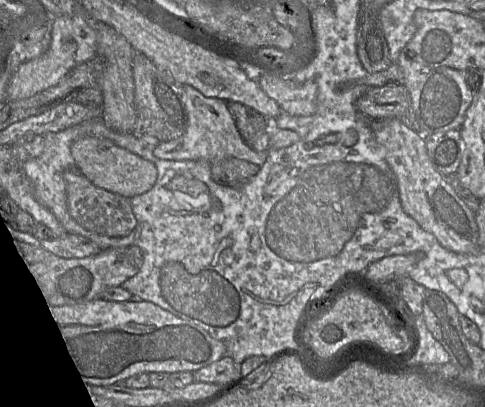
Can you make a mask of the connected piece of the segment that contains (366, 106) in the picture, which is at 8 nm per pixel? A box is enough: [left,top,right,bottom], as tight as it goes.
[356,84,419,132]

